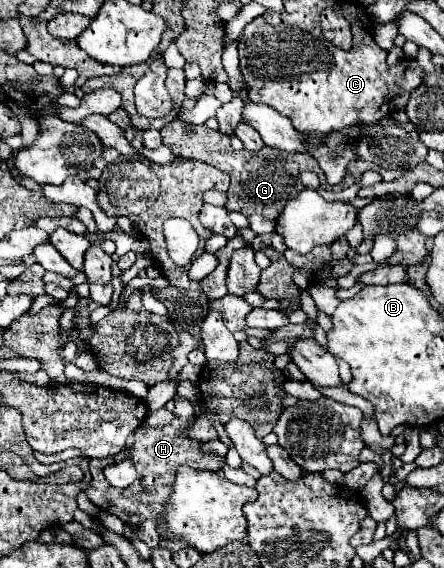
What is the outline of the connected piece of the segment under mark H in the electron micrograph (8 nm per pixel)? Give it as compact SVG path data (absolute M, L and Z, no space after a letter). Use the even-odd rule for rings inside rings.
M173 417L173 421L165 427L139 427L135 431L135 443L133 449L129 451L129 459L133 459L135 467L137 467L137 479L125 487L125 489L117 489L113 485L107 483L103 469L107 465L111 465L113 461L123 459L123 453L127 453L127 449L123 449L119 455L113 455L111 459L89 459L89 471L93 475L91 485L87 487L87 497L89 501L99 507L105 509L113 515L117 515L125 525L133 525L133 527L141 527L141 523L145 521L153 521L157 525L157 533L165 539L167 531L163 531L163 503L161 503L161 493L171 493L171 485L175 483L175 471L181 465L189 465L189 467L197 467L197 469L211 469L211 471L221 471L225 465L225 457L219 457L215 453L203 453L201 451L201 441L189 439L187 437L187 429L193 425L193 417L191 419L181 419L181 417Z

